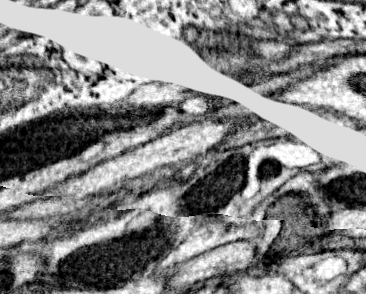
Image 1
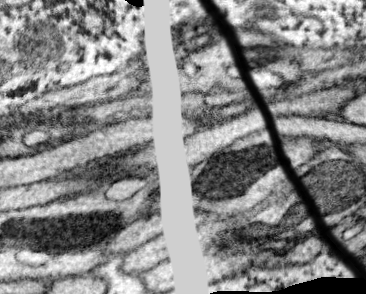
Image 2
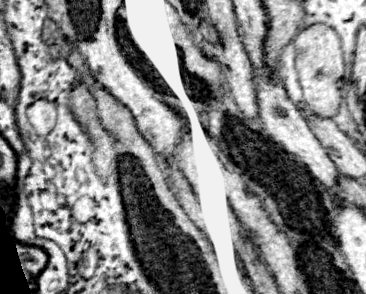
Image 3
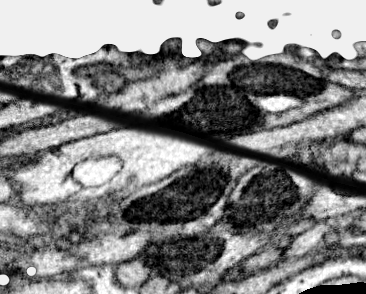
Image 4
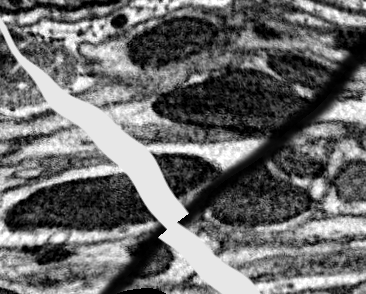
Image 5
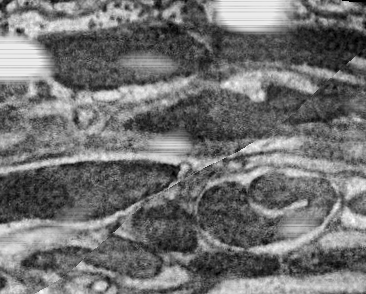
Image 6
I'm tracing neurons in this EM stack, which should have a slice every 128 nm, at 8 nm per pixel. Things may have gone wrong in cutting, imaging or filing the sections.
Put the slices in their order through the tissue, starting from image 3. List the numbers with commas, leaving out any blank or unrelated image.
3, 1, 2, 4, 5, 6

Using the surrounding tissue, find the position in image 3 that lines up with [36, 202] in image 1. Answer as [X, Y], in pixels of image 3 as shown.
[257, 286]

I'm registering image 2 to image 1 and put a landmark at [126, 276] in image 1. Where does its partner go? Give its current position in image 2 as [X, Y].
[111, 235]

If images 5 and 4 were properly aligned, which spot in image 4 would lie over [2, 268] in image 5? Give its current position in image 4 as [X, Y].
[13, 228]

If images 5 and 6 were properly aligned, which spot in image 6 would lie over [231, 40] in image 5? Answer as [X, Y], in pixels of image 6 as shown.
[188, 56]

